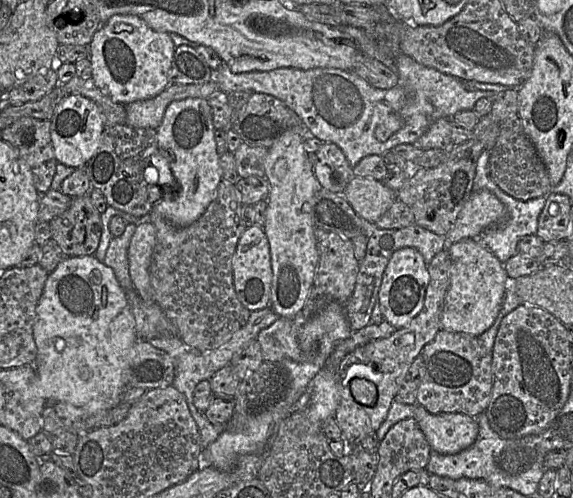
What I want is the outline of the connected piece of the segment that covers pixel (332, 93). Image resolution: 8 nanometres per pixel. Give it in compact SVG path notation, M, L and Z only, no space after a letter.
M225 62L213 71L213 82L219 90L226 94L236 91L250 91L271 95L291 108L308 127L311 135L323 142L336 144L346 156L351 167L368 155L383 155L386 147L381 147L389 141L380 142L375 137L375 129L383 118L392 113L398 113L404 107L404 89L395 85L390 89L379 89L371 86L353 71L345 71L336 68L312 68L301 70L297 68L277 68L271 71L252 71L244 73L233 73Z

